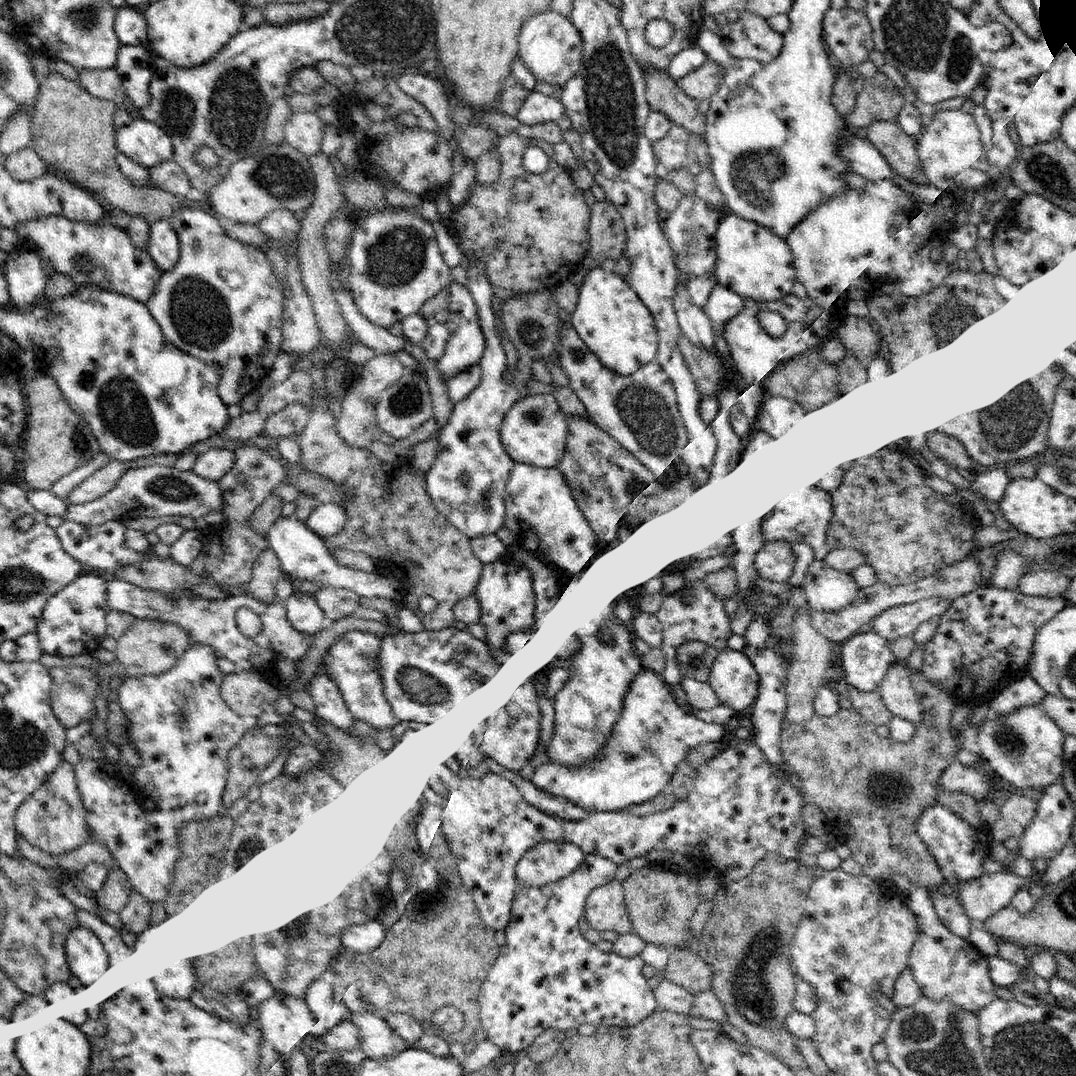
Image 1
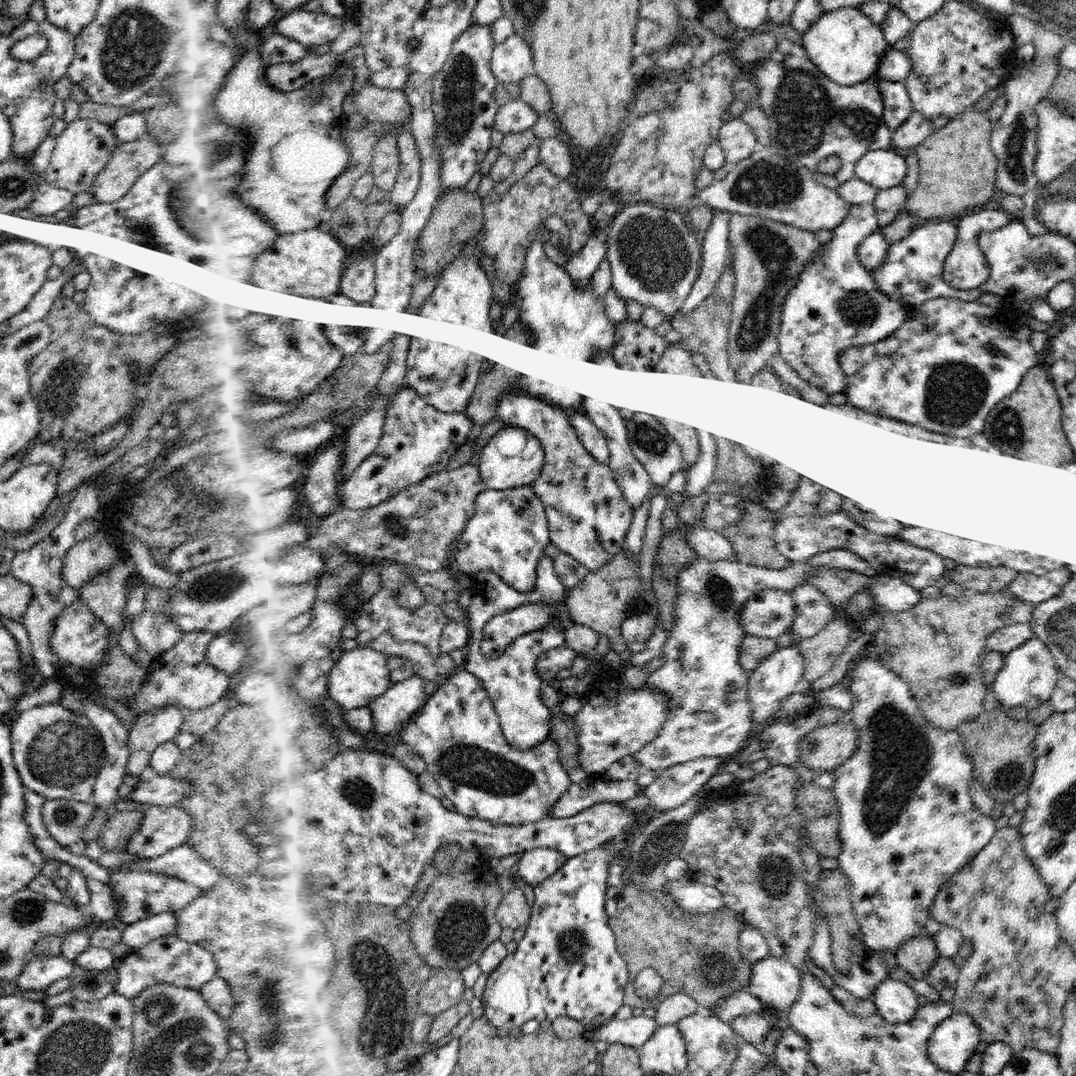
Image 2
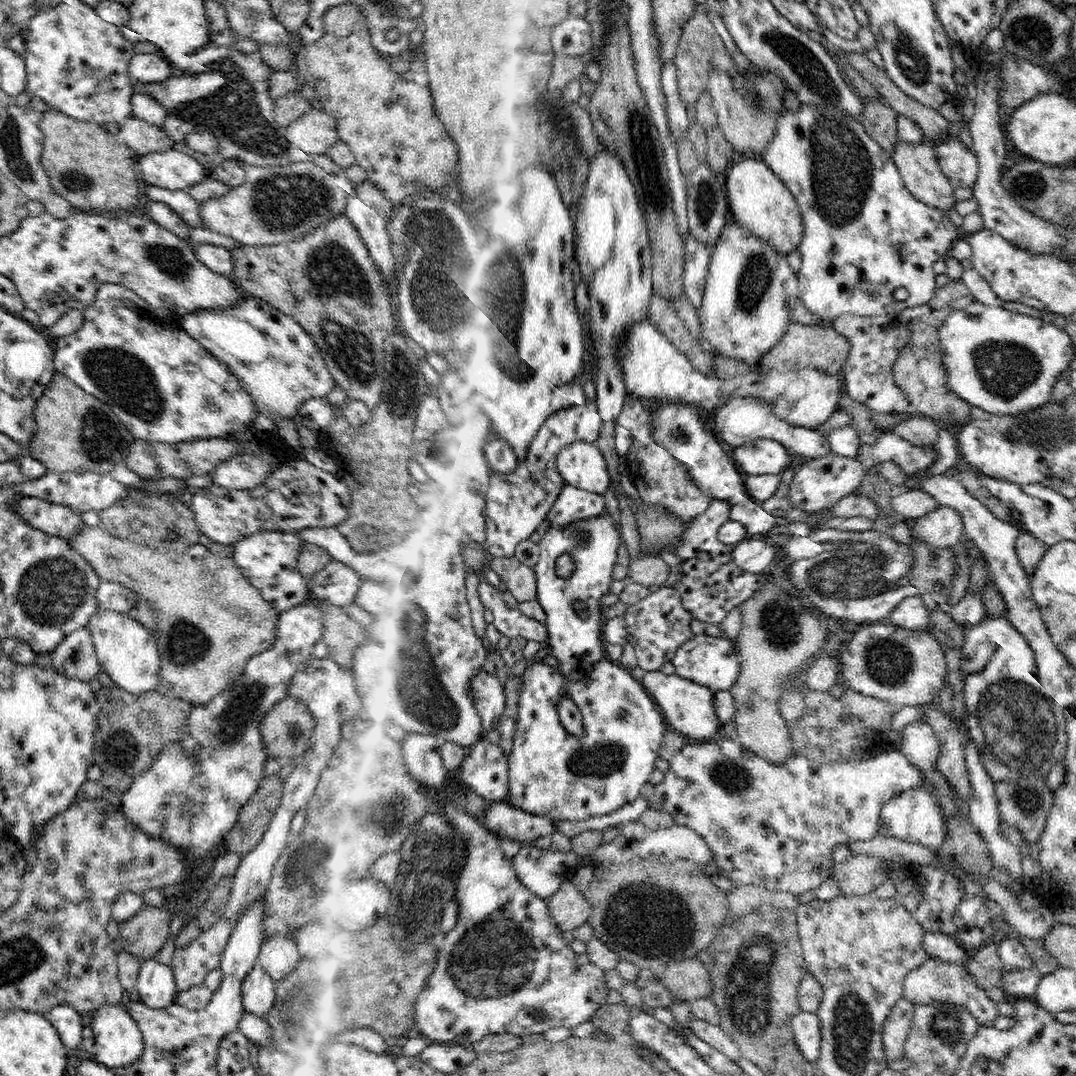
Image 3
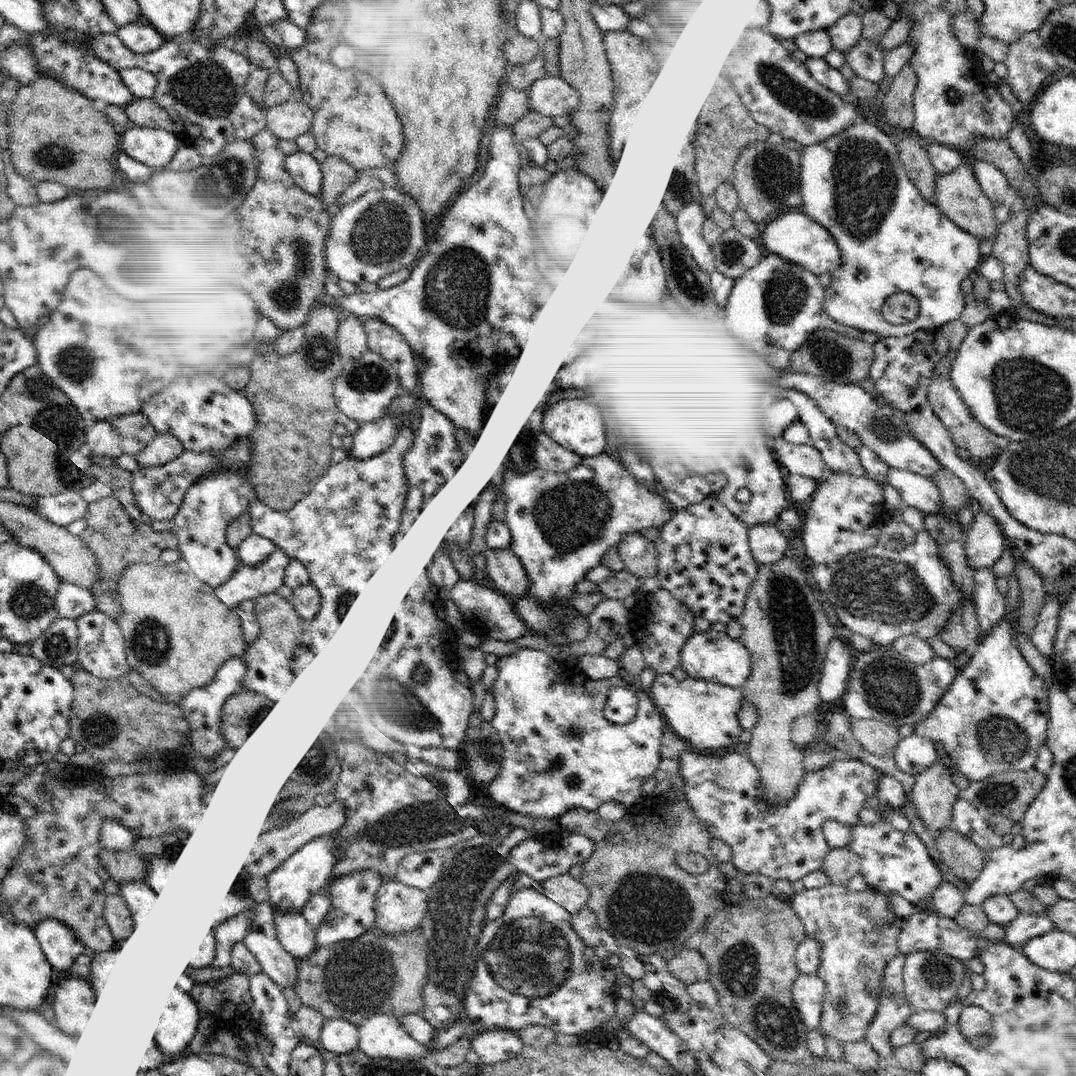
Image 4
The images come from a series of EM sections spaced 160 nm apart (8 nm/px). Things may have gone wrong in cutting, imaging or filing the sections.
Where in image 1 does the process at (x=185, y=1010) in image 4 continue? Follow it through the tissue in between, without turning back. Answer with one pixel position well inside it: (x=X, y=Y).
(x=87, y=956)

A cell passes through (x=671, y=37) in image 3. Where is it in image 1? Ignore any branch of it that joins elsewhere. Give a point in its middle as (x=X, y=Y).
(x=701, y=85)

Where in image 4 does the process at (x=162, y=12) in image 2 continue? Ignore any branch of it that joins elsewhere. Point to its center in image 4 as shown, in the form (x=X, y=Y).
(x=952, y=105)

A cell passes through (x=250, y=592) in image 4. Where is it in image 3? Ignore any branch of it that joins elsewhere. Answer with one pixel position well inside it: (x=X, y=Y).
(x=197, y=792)

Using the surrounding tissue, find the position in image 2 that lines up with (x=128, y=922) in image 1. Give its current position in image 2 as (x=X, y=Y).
(x=917, y=990)

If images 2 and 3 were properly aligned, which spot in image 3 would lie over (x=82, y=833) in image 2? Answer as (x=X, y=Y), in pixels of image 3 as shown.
(x=1009, y=834)

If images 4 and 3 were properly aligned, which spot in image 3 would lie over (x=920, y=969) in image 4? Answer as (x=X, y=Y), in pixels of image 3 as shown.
(x=927, y=1003)

